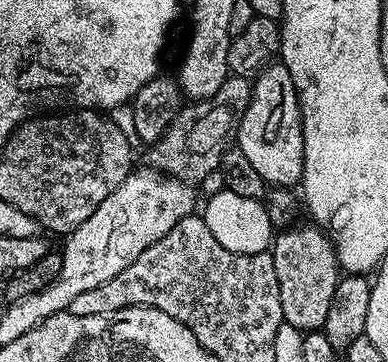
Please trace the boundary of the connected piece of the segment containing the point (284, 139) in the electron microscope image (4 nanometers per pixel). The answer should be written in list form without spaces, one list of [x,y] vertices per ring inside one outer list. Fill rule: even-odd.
[[[274,62],[262,72],[256,73],[251,84],[253,93],[249,99],[247,110],[243,114],[240,124],[235,129],[235,144],[243,150],[243,155],[255,171],[265,179],[269,186],[293,186],[298,183],[303,174],[303,122],[301,121],[301,107],[297,101],[295,82],[284,64]]]

